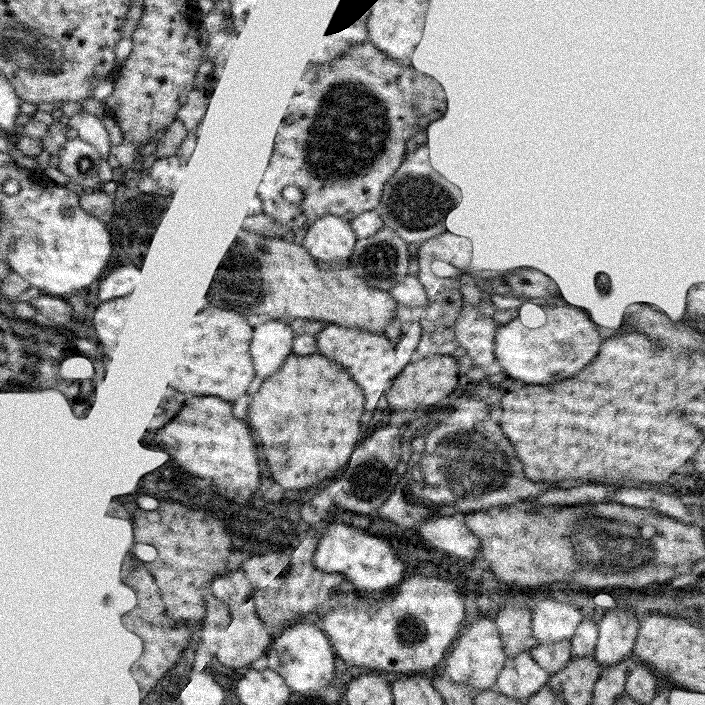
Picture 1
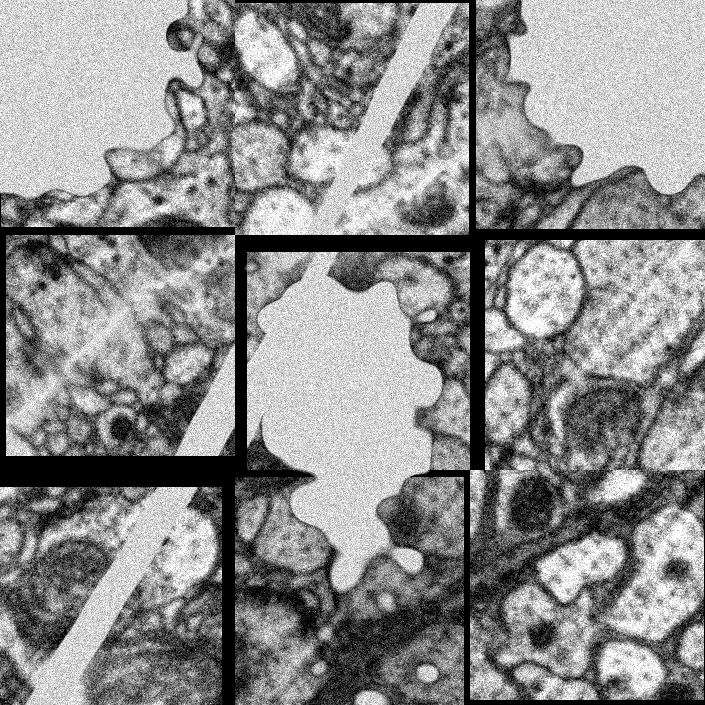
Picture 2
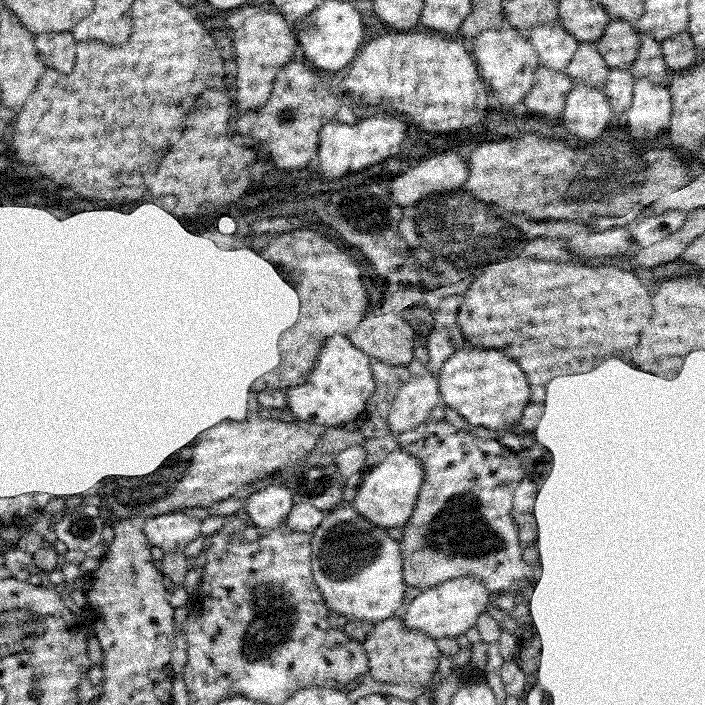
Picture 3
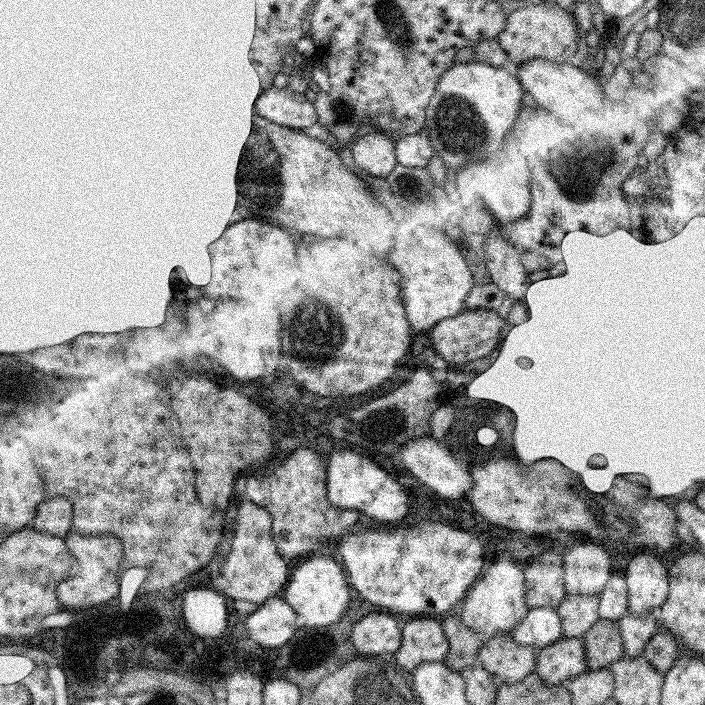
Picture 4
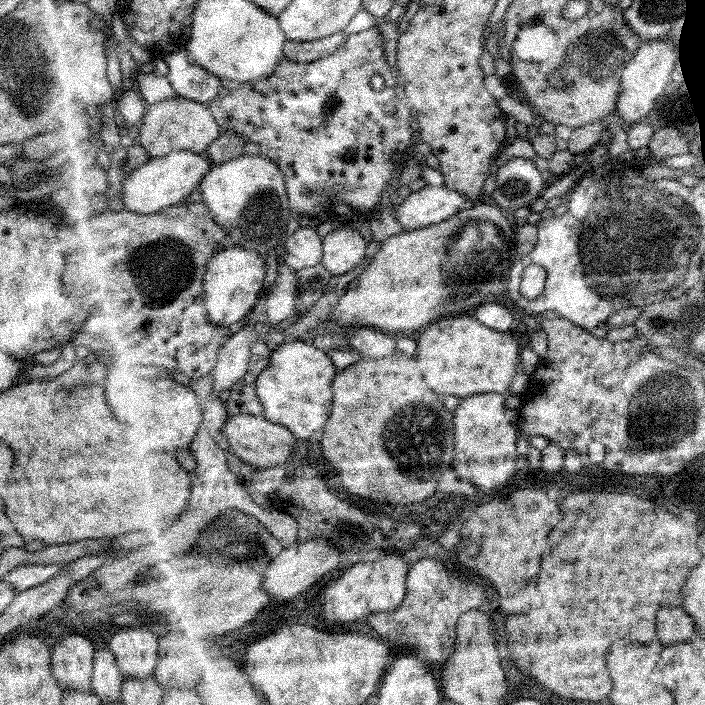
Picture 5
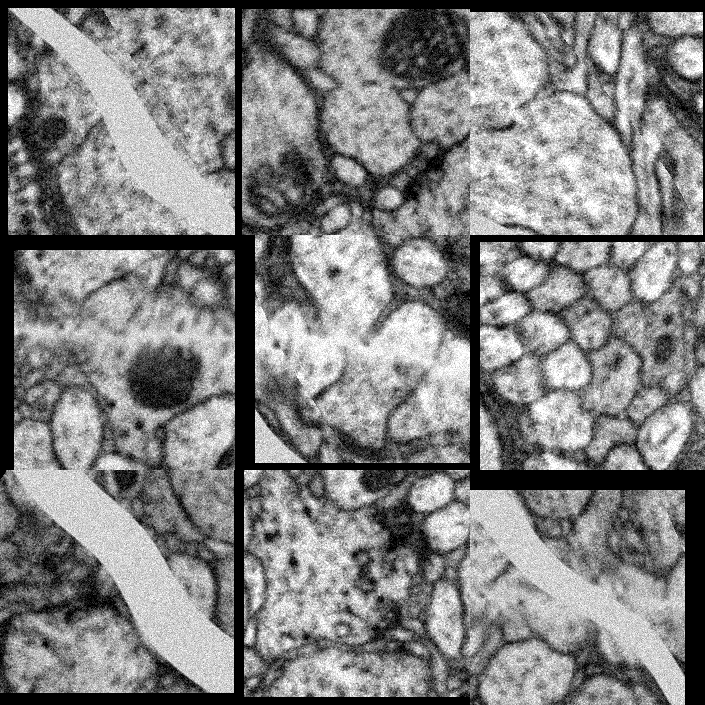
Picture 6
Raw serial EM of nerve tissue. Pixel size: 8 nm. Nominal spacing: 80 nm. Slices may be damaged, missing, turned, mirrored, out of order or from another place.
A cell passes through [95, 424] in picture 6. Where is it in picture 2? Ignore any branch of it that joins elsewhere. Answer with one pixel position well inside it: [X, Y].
[318, 154]

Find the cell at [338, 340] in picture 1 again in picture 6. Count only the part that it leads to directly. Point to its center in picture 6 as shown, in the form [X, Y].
[521, 679]

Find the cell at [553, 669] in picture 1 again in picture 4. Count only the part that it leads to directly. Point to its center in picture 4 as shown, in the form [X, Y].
[579, 614]

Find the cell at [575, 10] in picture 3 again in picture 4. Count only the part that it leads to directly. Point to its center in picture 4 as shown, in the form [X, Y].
[564, 660]

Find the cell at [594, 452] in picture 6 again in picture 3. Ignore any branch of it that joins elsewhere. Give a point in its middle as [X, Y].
[487, 11]

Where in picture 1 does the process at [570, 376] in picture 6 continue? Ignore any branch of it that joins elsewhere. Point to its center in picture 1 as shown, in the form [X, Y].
[522, 676]

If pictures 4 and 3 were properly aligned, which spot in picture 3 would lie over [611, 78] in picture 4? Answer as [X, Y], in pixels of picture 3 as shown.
[481, 636]

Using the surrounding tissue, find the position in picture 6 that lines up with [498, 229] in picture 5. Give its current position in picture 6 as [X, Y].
[270, 212]

